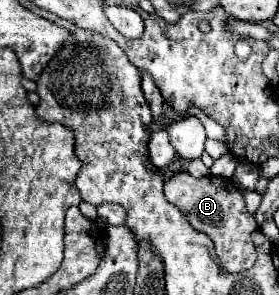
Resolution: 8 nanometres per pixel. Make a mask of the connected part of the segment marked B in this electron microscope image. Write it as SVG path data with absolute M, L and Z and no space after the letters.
M178 172L166 180L164 194L174 206L180 208L180 212L194 226L194 230L210 236L210 240L214 242L220 266L226 272L234 274L234 272L242 272L254 266L256 250L250 240L250 234L258 228L258 224L254 216L246 210L244 196L232 180L218 178L218 176L196 178L188 172Z

